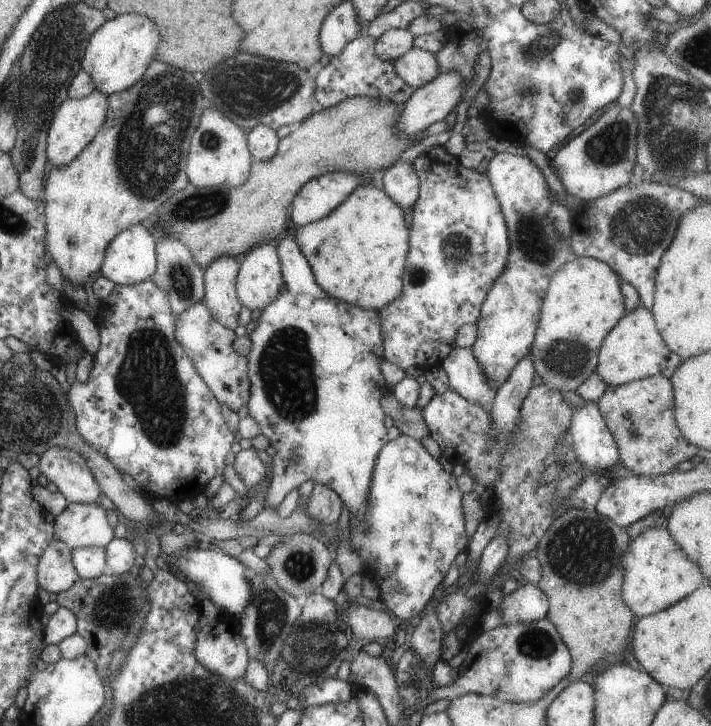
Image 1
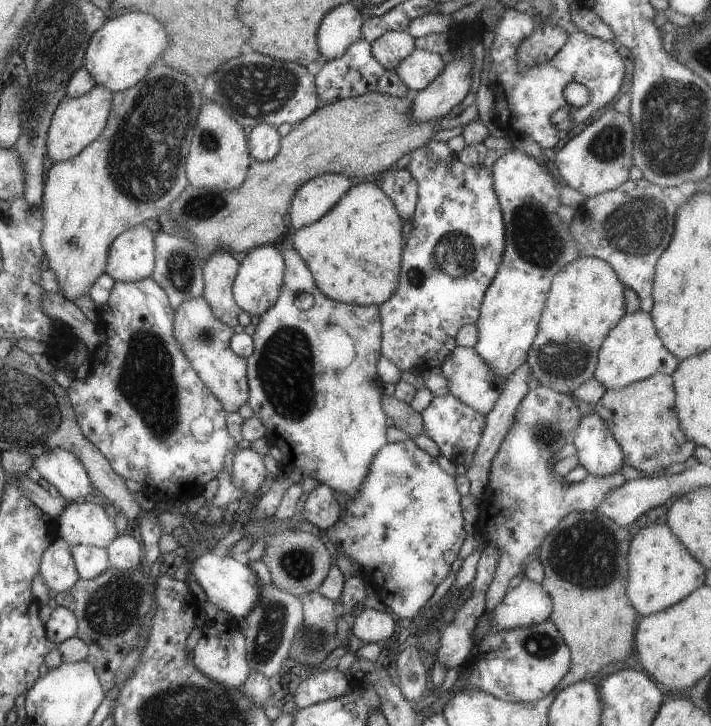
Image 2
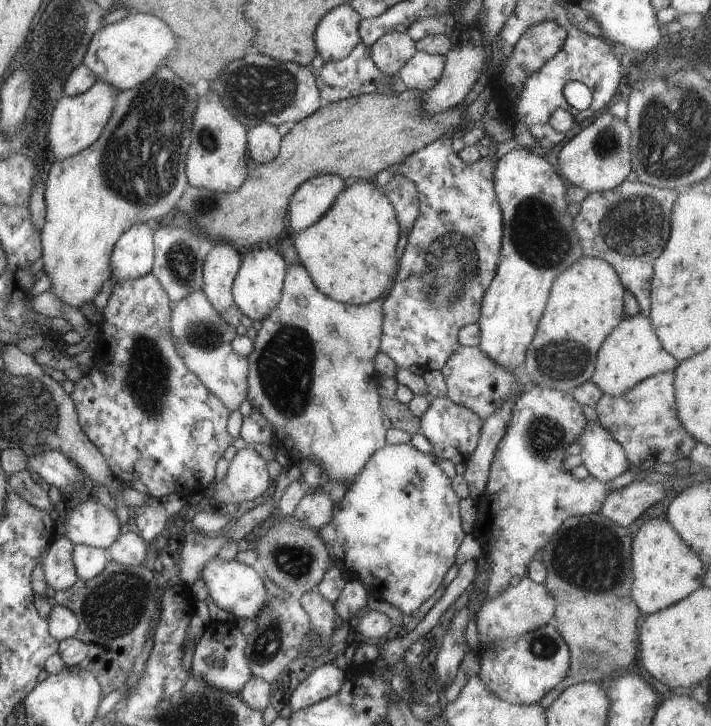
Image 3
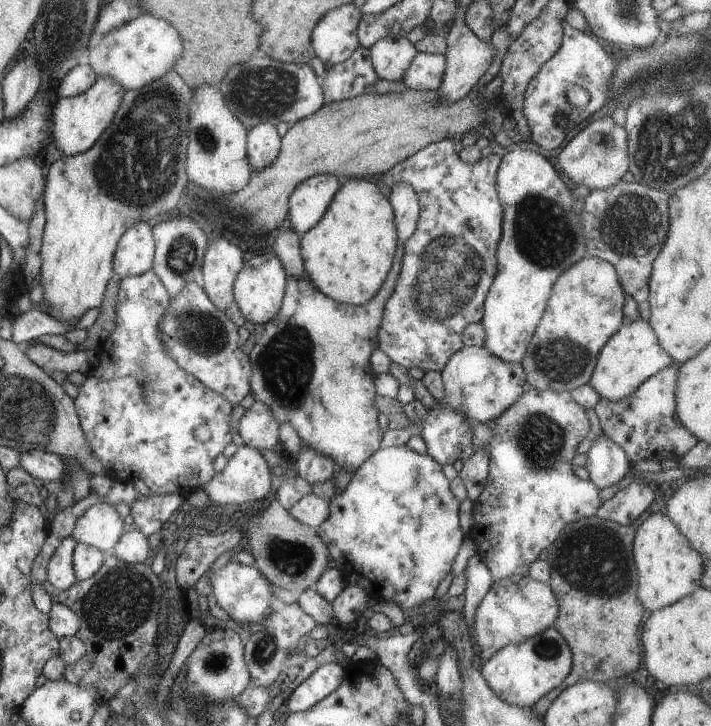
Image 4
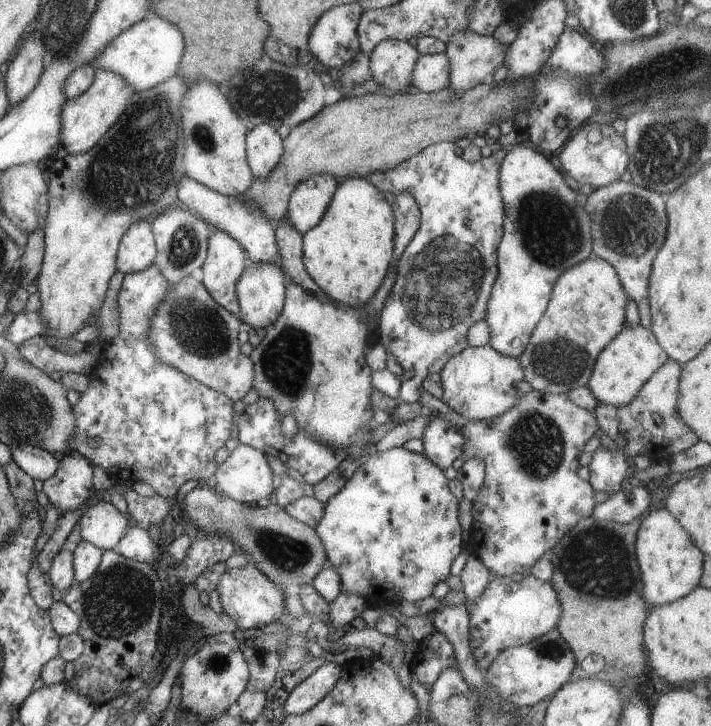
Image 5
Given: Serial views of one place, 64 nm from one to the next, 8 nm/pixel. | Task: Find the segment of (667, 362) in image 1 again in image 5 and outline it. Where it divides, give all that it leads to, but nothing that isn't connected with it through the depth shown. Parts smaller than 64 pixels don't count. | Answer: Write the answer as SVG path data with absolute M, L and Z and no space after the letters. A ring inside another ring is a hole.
M641 324L625 326L598 355L587 387L599 402L615 407L630 404L646 381L668 359L652 330Z

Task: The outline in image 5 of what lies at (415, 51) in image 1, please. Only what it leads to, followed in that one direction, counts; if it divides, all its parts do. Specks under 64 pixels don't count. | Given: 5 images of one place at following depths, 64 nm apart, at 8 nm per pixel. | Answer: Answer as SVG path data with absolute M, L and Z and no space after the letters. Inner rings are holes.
M445 52L419 55L411 75L411 84L425 93L437 93L449 86L450 67Z

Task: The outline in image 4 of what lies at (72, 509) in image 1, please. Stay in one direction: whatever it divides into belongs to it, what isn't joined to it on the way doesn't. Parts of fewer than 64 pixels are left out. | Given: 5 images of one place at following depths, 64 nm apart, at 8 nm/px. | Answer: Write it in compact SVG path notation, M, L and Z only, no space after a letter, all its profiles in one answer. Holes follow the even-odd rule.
M97 503L77 519L71 535L78 543L88 543L108 553L123 534L124 519L115 505Z

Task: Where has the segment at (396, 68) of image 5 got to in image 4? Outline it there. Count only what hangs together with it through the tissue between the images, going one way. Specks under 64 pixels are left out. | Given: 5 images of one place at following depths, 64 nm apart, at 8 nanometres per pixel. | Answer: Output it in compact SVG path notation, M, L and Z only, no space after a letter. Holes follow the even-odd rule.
M385 36L370 48L374 70L378 78L390 82L401 80L418 50L408 37Z

